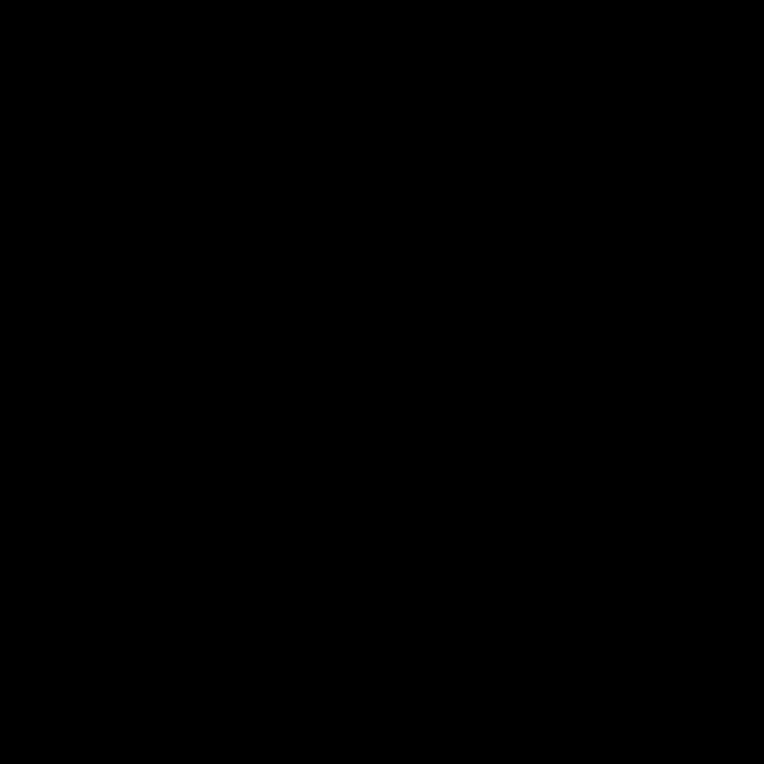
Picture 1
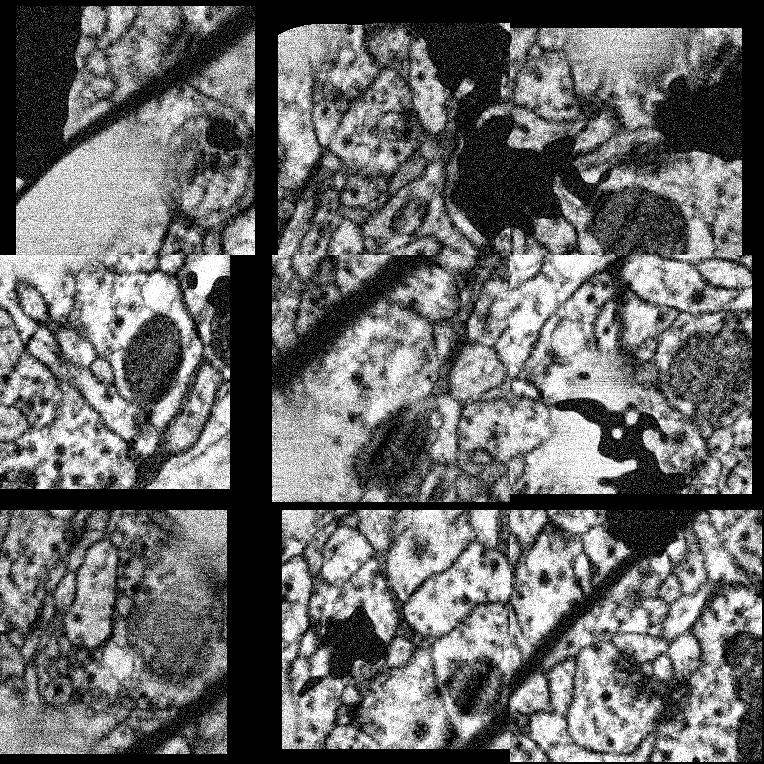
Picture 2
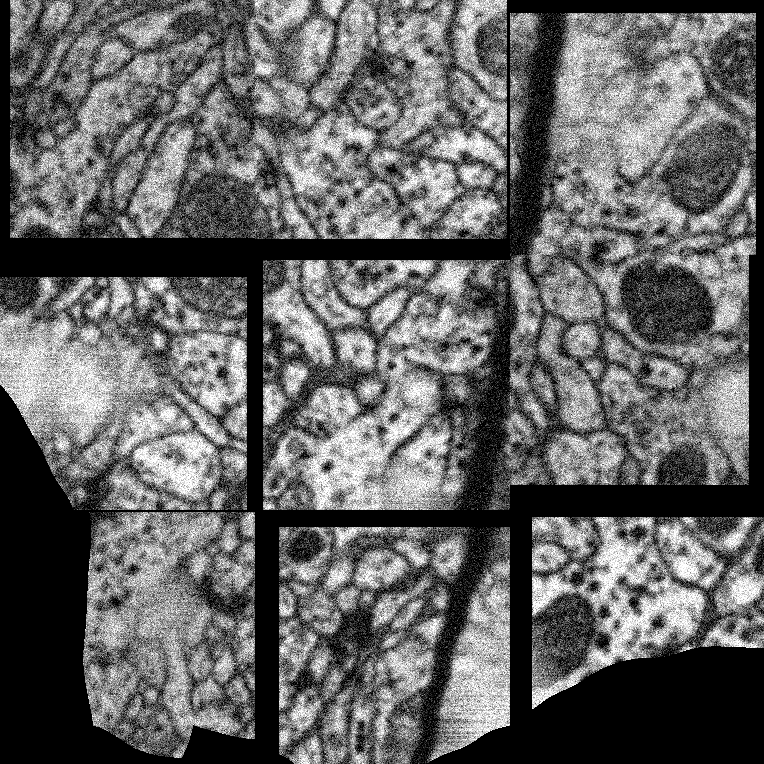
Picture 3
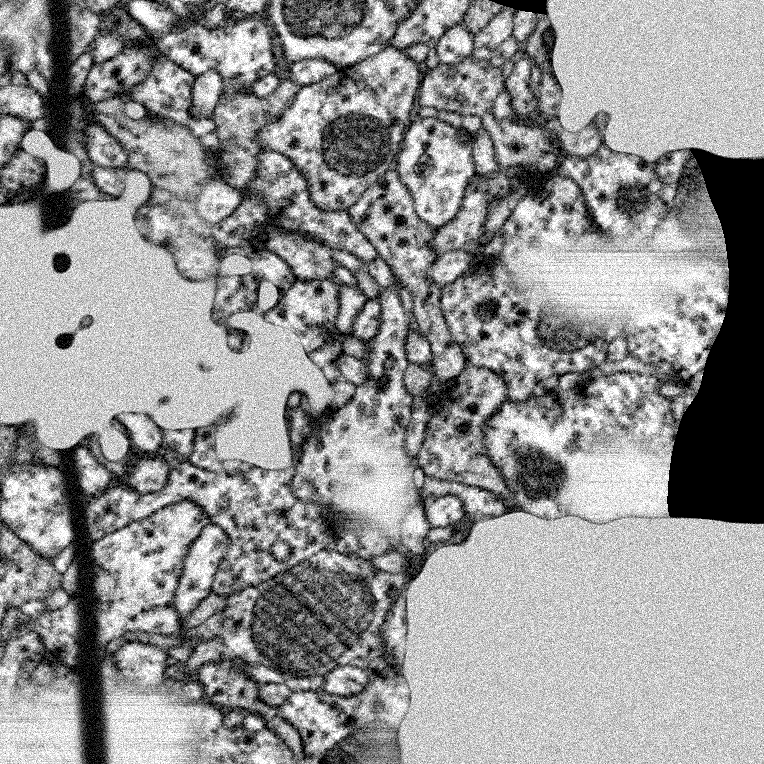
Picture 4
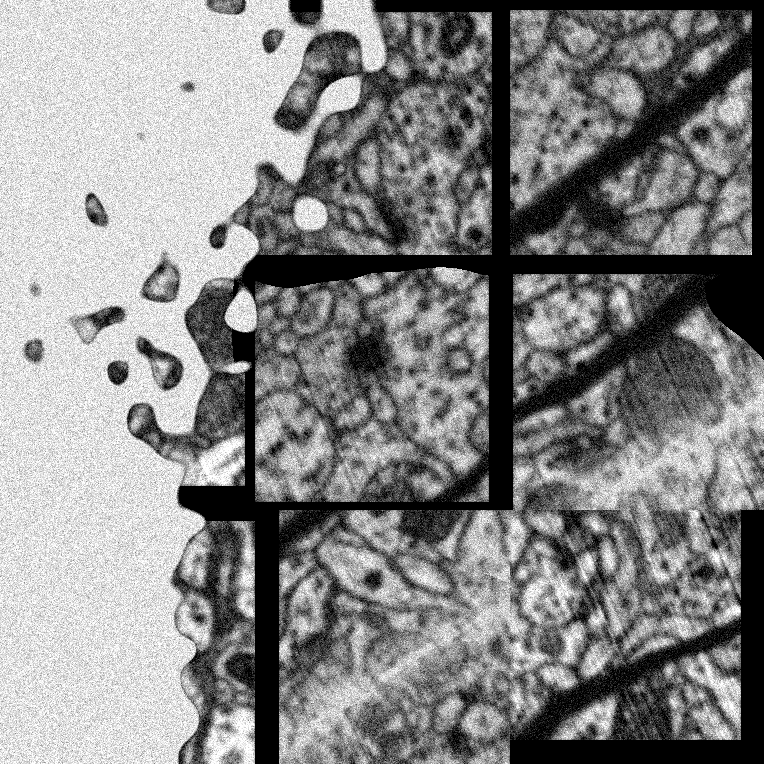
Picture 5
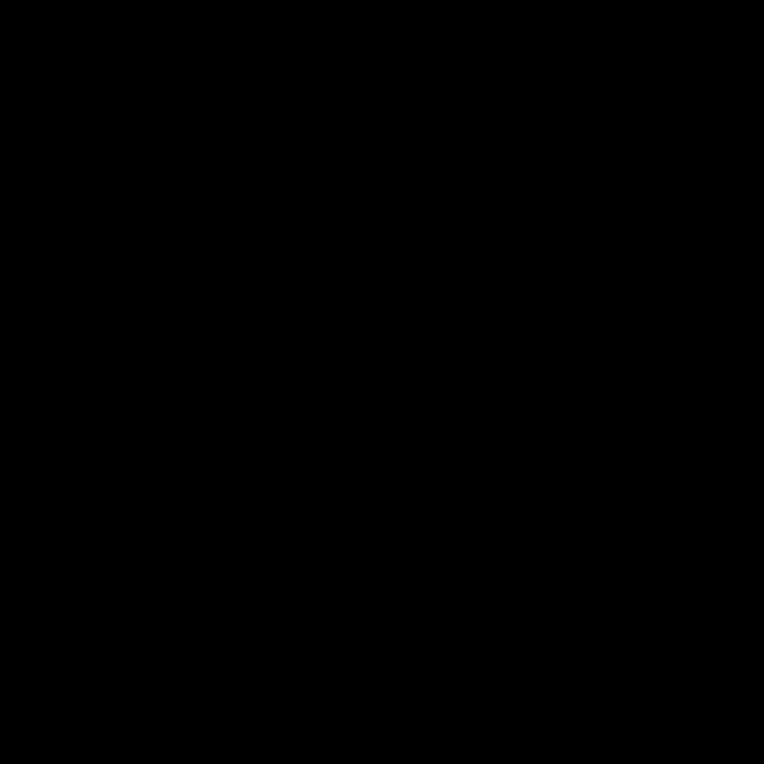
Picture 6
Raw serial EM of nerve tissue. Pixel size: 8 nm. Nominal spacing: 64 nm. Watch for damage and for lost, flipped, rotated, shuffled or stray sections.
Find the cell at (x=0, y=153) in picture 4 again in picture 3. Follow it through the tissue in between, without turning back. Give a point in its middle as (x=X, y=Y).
(x=114, y=52)

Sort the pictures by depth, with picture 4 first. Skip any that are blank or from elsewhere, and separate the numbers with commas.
4, 3, 2, 5

